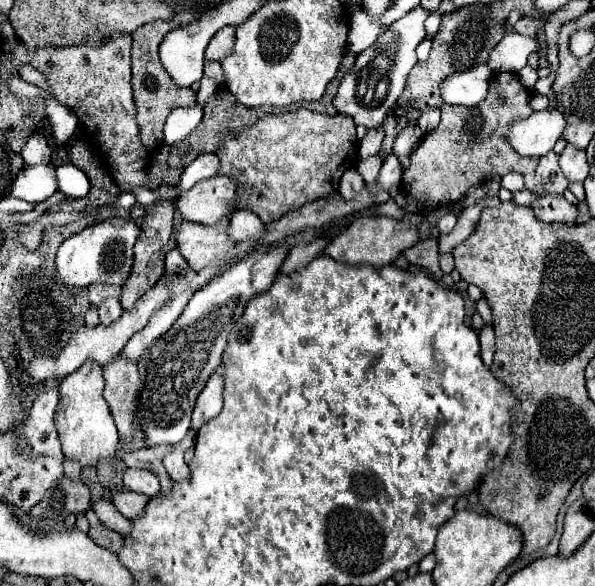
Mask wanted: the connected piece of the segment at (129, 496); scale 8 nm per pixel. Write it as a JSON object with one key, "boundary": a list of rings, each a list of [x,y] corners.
{"boundary":[[[112,491],[112,503],[126,519],[134,519],[142,515],[144,505],[148,503],[148,497],[132,491]]]}

